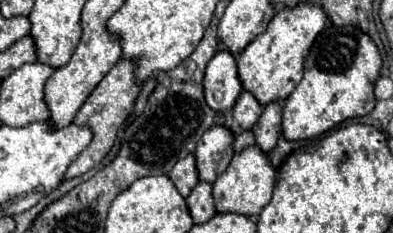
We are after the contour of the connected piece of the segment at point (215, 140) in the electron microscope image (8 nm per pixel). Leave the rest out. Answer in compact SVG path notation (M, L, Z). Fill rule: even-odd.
M212 127L202 135L194 151L200 181L214 183L216 177L226 171L234 155L232 141L234 135L226 127Z

